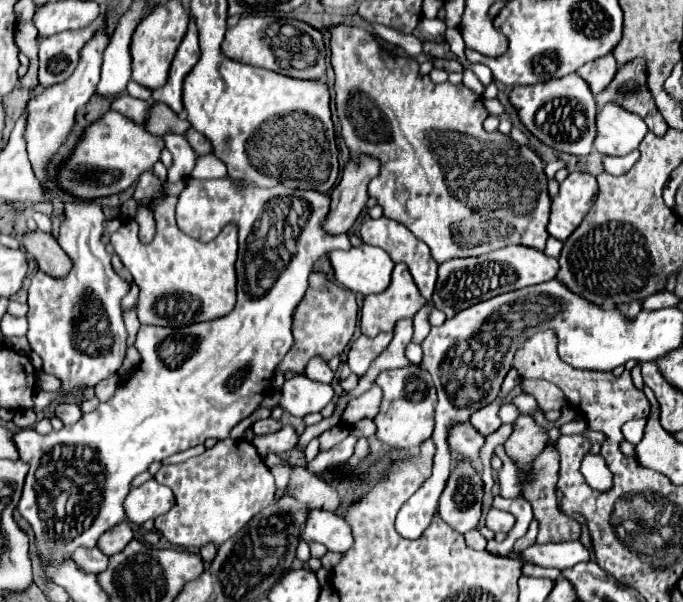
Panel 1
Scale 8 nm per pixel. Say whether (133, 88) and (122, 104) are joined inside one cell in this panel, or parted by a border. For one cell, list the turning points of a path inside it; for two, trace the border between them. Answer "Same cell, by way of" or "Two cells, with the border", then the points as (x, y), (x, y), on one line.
Two cells, with the border (127, 92), (132, 97), (144, 101), (149, 101), (152, 103)

